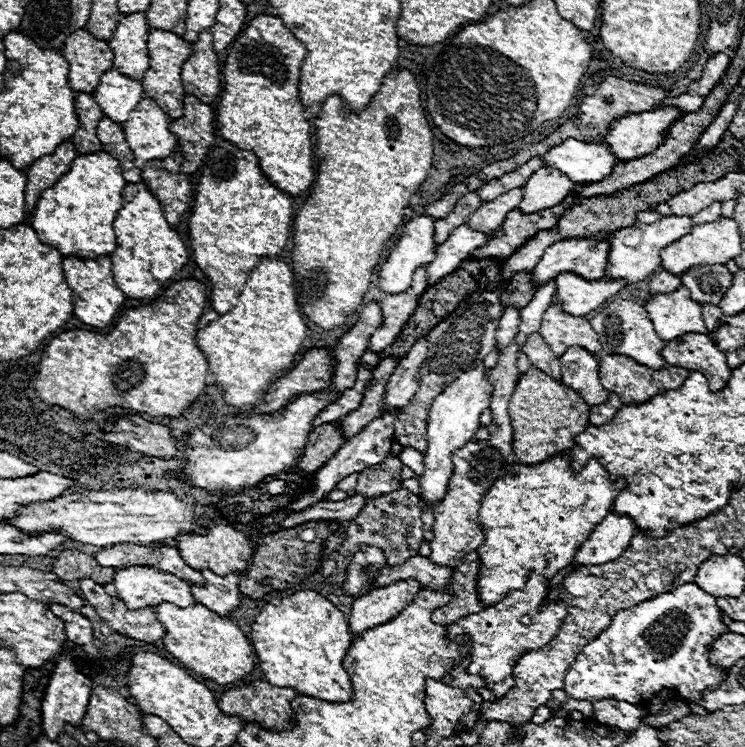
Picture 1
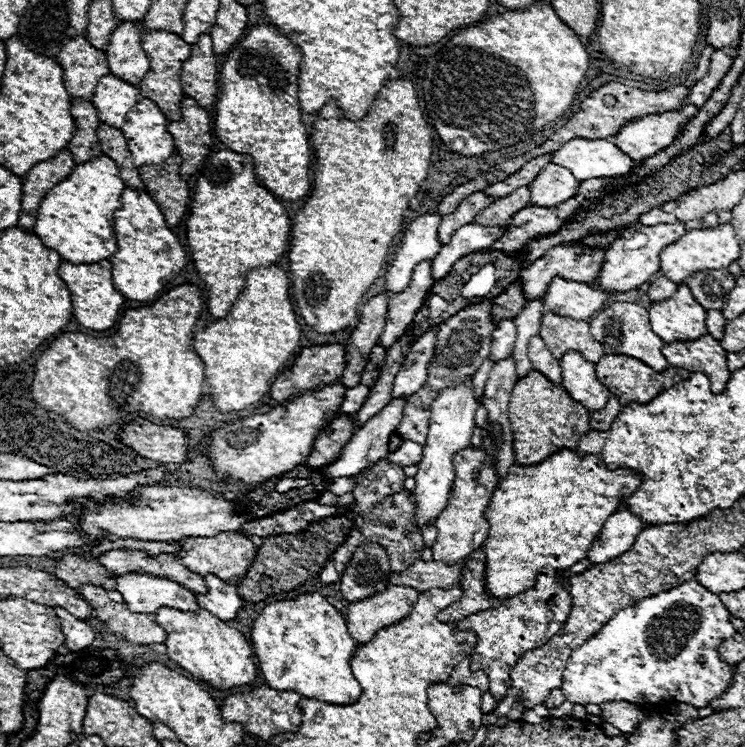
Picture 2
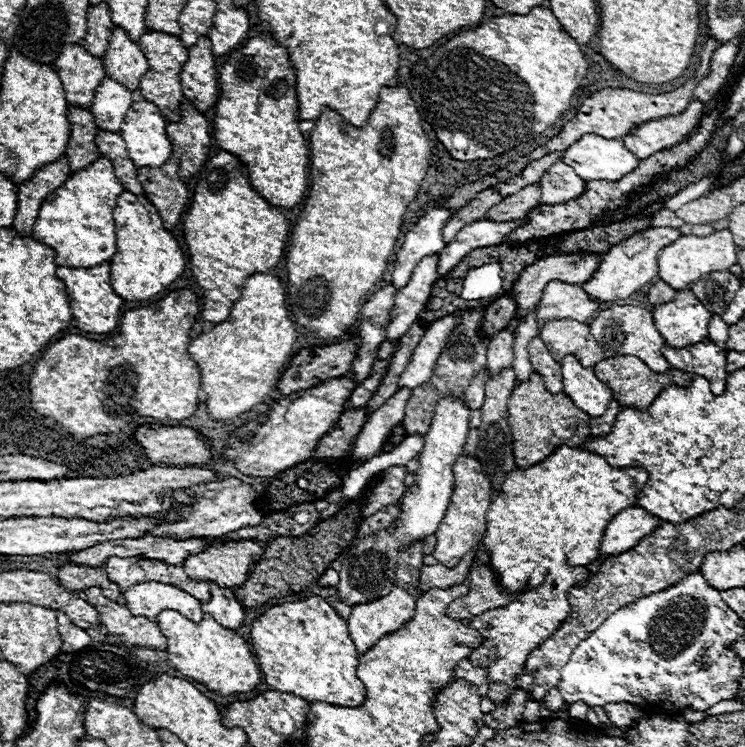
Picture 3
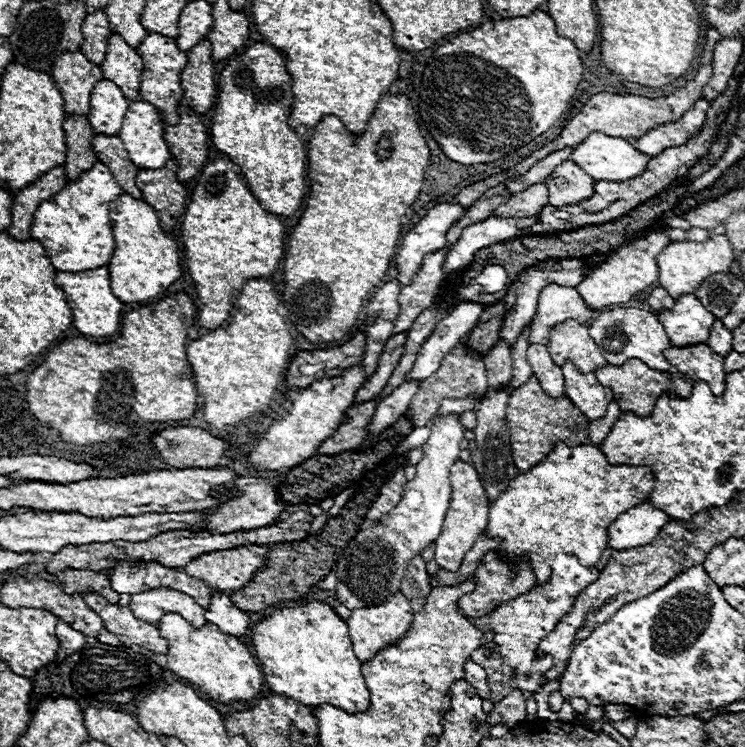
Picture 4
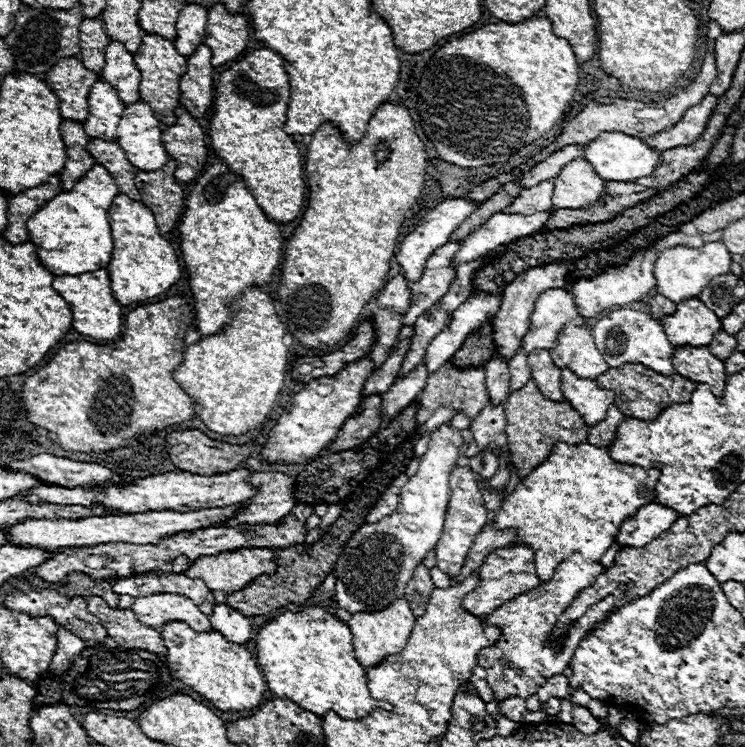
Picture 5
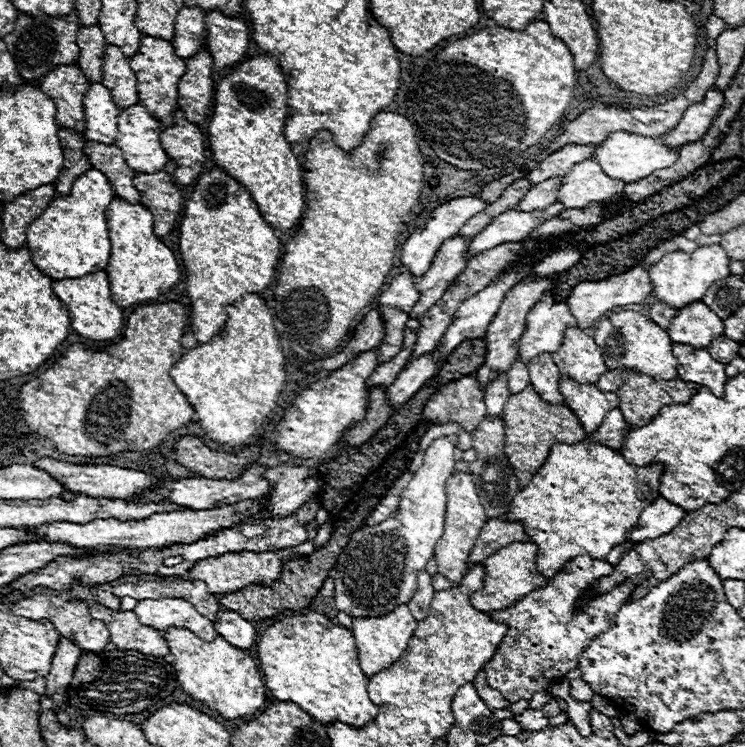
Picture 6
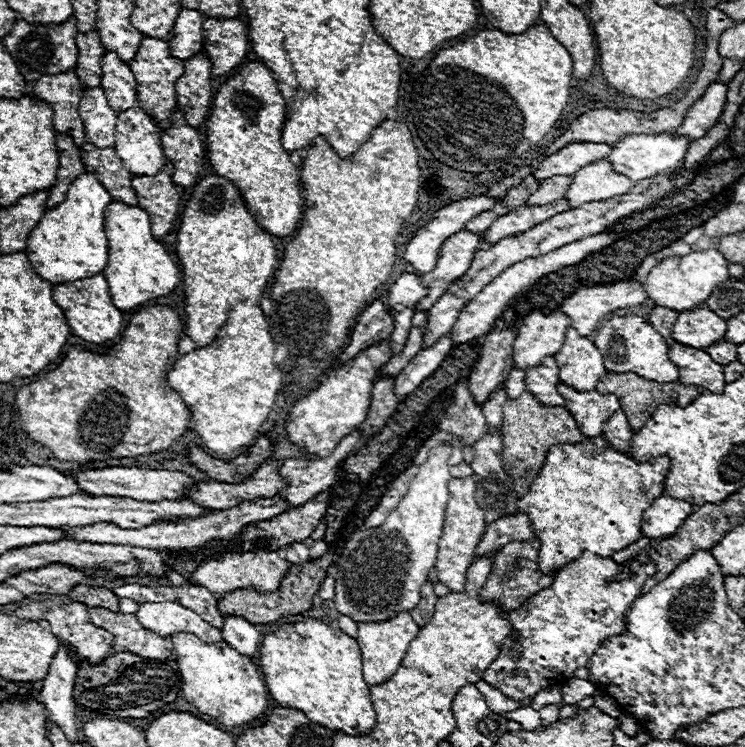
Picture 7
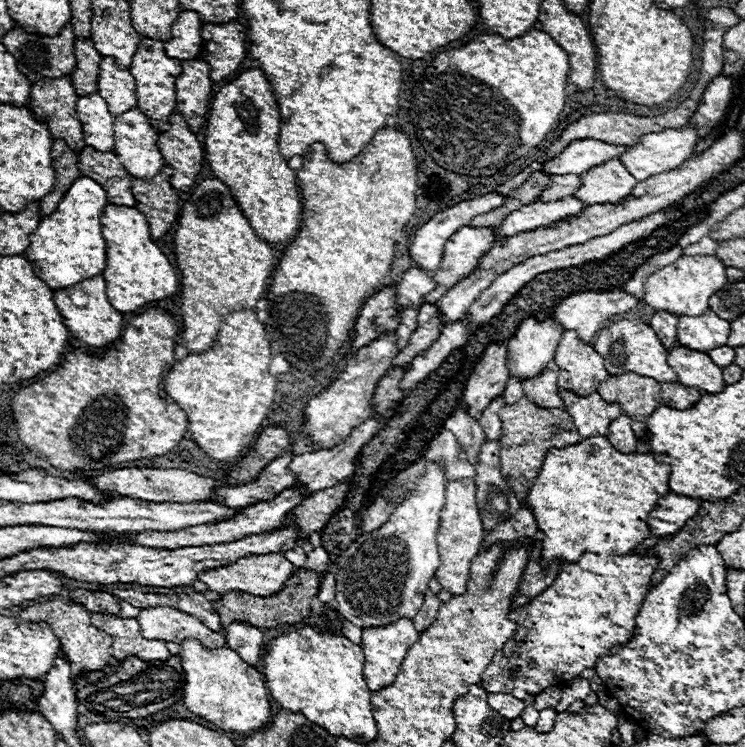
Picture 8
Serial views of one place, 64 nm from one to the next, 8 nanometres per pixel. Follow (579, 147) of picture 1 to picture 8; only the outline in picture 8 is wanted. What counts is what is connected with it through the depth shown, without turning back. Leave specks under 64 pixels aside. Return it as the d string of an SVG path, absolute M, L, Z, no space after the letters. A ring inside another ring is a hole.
M680 128L680 130L664 130L658 134L646 134L638 140L638 144L626 146L626 152L620 154L622 164L626 164L626 170L636 178L636 180L646 180L654 174L674 170L682 166L690 156L700 138L696 136L694 128Z

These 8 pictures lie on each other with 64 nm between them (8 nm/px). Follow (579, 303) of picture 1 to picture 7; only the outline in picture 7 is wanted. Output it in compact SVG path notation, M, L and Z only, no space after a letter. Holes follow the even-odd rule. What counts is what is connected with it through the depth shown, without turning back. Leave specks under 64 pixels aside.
M560 308L550 314L530 312L530 316L524 316L514 342L514 366L538 366L544 356L554 356L570 326L570 318Z

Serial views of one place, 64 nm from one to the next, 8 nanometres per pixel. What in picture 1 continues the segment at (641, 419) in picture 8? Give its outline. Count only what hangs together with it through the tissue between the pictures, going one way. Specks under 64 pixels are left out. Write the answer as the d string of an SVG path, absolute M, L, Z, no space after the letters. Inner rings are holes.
M620 354L600 356L598 374L600 374L602 386L610 392L616 392L620 396L622 404L626 404L626 406L632 406L632 404L640 406L640 404L648 402L650 398L654 398L656 394L664 394L666 390L682 386L684 380L690 376L688 370L682 370L682 368L676 368L676 366L666 366L662 370L650 370L650 368L638 364L636 360L632 360L628 356L620 356Z

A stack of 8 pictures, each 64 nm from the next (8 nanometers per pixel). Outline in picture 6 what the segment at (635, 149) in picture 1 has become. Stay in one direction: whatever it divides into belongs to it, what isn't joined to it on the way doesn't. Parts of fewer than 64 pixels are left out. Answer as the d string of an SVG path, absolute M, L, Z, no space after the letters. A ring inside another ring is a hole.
M710 88L704 96L702 102L690 106L680 124L676 128L672 128L670 132L666 132L660 140L664 144L670 144L670 146L682 146L682 144L690 144L694 140L700 140L706 130L710 128L714 116L718 116L720 108L722 108L722 102L724 102L724 94L720 90L714 90Z

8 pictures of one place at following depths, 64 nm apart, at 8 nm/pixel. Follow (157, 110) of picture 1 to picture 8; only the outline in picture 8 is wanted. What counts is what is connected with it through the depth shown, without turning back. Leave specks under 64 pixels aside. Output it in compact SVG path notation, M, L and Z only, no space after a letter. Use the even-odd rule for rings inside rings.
M130 108L114 120L114 154L132 176L154 176L166 164L156 142L160 132L138 110Z

